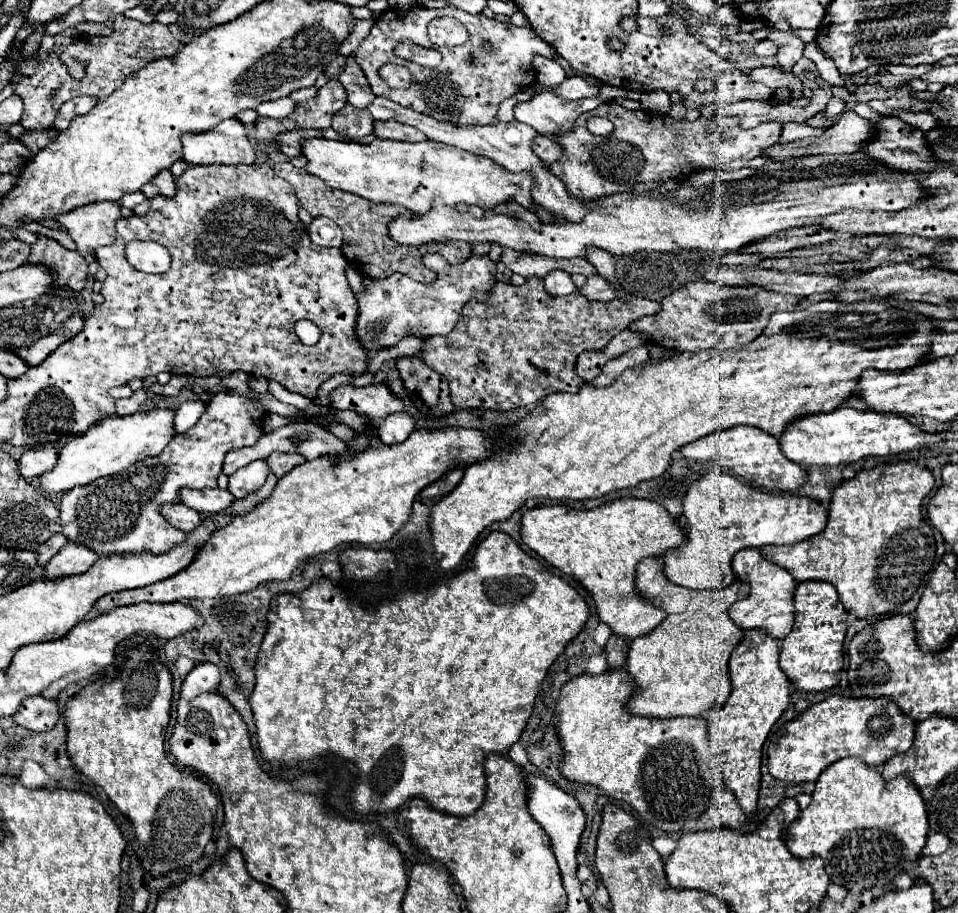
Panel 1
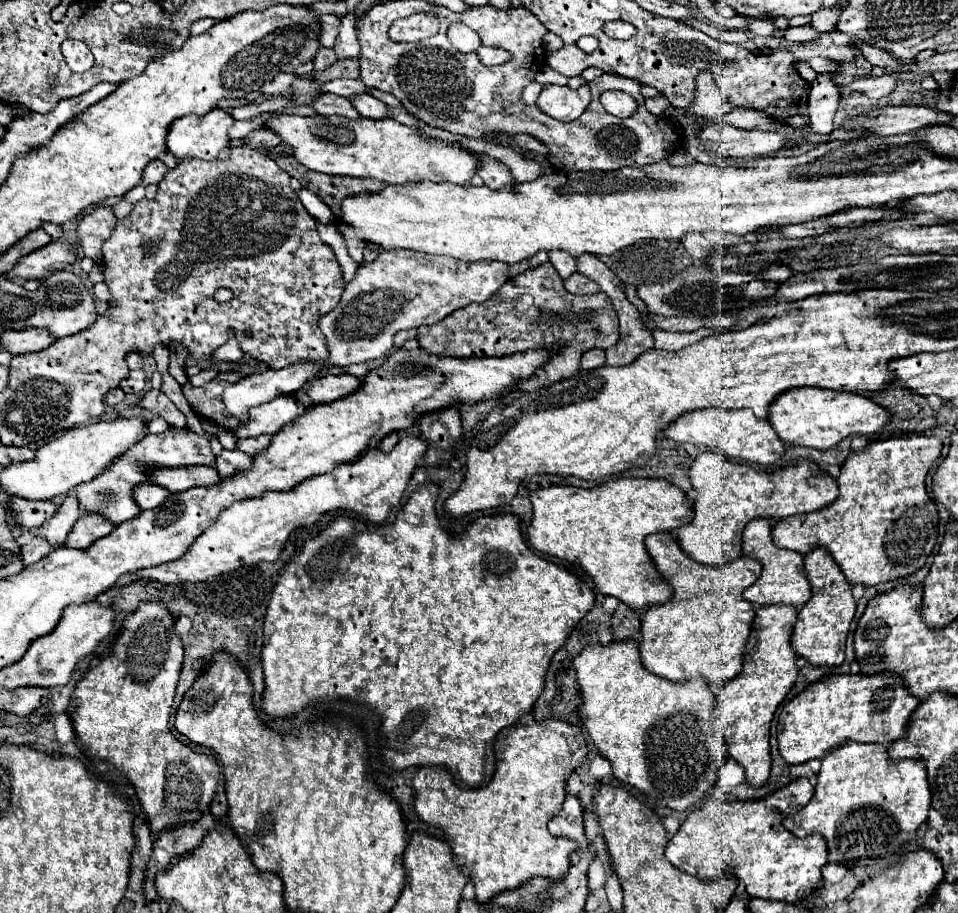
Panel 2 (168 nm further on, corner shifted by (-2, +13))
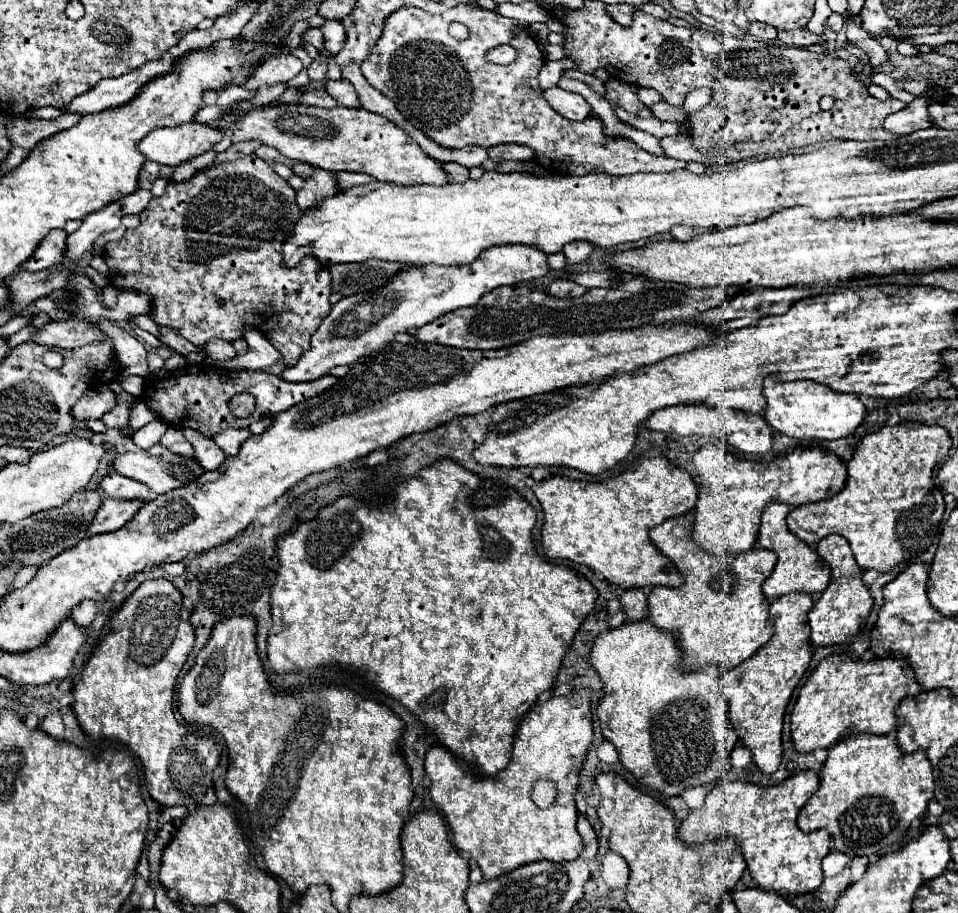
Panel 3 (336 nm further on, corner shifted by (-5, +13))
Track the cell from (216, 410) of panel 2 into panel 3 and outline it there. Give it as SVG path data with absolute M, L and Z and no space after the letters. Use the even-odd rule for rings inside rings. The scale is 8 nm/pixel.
M187 364L185 368L179 368L175 372L165 374L163 378L149 378L145 384L145 390L141 396L133 396L129 392L125 392L121 388L121 378L111 380L107 386L111 388L111 392L117 398L117 404L113 410L105 412L101 416L101 422L105 422L105 426L109 428L127 428L129 426L129 410L135 402L145 402L145 406L155 412L155 416L159 420L163 420L169 426L175 426L179 430L183 428L193 428L199 430L201 434L205 434L207 438L213 438L215 434L219 434L225 428L247 428L251 422L257 422L265 416L273 416L277 412L283 412L287 408L291 408L293 404L299 404L307 398L313 398L315 394L321 394L323 390L331 388L335 384L335 376L323 376L319 378L319 382L283 382L279 376L267 374L263 370L223 370L211 364ZM239 392L251 392L257 400L257 410L249 416L249 418L235 418L229 412L227 402L239 394Z

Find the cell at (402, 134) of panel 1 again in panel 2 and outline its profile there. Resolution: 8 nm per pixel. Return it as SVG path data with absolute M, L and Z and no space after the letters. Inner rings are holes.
M358 94L354 98L350 98L352 104L356 106L356 110L364 116L364 118L370 118L370 120L380 120L380 118L388 118L388 106L370 96L370 94Z

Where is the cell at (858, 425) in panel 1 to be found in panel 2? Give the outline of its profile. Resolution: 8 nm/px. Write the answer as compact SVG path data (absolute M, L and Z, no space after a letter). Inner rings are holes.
M794 388L780 394L770 408L768 422L778 436L792 446L810 446L828 450L848 436L866 436L882 430L892 420L892 414L862 394L834 392L822 388Z

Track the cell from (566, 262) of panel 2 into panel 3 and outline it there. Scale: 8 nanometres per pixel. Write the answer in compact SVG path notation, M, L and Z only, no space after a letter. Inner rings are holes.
M571 242L571 246L563 248L569 264L579 264L579 262L587 260L587 256L591 254L591 250L593 250L591 242Z

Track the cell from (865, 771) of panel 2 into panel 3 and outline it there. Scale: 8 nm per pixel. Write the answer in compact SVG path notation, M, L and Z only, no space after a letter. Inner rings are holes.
M851 734L839 744L829 748L825 766L819 772L821 786L801 808L797 824L803 832L813 832L827 828L833 836L835 850L847 856L867 856L867 854L885 854L887 850L901 844L909 824L923 816L929 800L933 798L933 774L927 754L915 752L907 754L897 746L893 736L885 734Z

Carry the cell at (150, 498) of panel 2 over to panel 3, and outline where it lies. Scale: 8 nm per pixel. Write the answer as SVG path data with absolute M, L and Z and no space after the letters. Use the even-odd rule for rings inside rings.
M111 472L107 476L103 476L97 484L107 496L117 498L117 500L135 500L135 498L143 498L145 502L149 502L153 498L153 494L149 492L149 488L141 482L133 482L127 476L121 476L117 472Z

